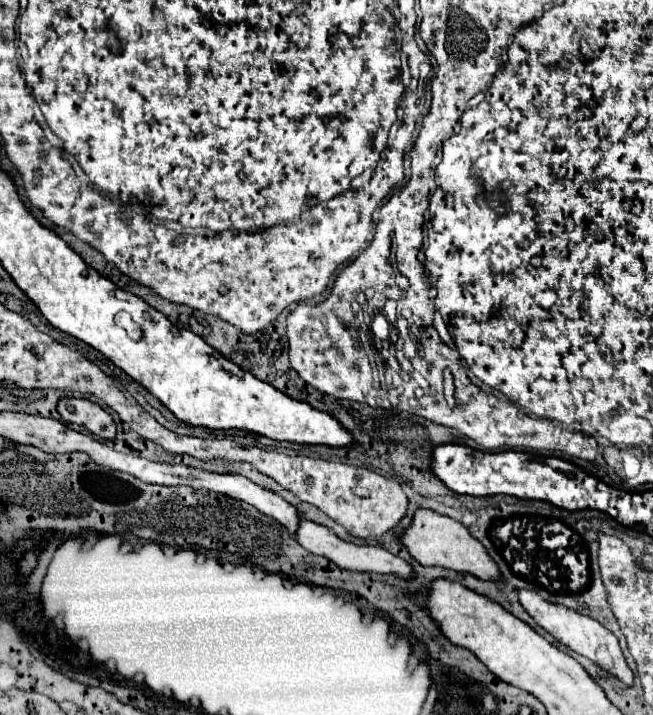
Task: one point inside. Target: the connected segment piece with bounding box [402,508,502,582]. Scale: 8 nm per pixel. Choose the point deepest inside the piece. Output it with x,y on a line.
434,540

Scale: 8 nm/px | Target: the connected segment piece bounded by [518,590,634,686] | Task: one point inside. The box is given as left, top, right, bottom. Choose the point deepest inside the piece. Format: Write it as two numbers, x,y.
584,635

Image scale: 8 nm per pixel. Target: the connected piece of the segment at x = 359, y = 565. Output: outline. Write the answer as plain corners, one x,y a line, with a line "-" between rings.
302,520
300,522
300,528
296,532
296,540
312,554
318,554
318,556
326,556
328,560
332,560
336,566
344,568
344,570
352,570
352,572
376,572
376,574
394,574
398,578
414,578
414,570
408,562
404,562
402,558
394,556
392,552
380,548
380,546
358,546
358,544
352,544
352,542
346,542
342,538
338,538
334,532
330,532
326,526
320,526
320,524
314,524
310,520

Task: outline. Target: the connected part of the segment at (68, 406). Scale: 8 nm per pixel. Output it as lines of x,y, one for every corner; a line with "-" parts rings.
60,398
58,414
66,424
78,424
90,430
98,438
112,440
116,436
116,424
112,416
96,402
86,398

